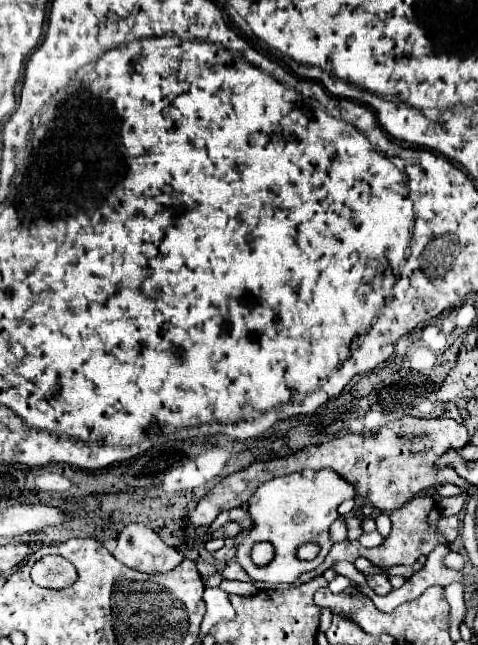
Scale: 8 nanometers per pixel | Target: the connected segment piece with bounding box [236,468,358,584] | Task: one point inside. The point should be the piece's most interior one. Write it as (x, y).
(291, 510)

